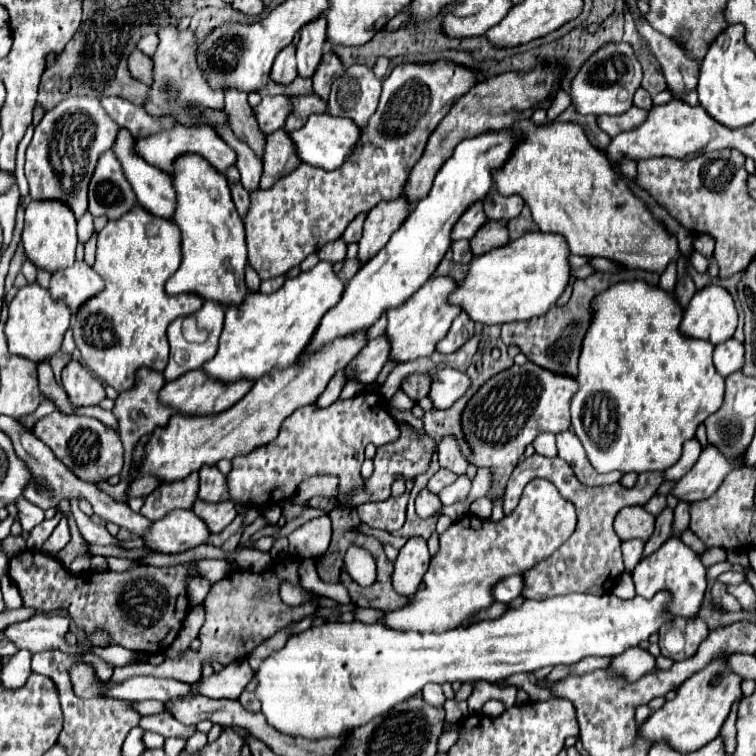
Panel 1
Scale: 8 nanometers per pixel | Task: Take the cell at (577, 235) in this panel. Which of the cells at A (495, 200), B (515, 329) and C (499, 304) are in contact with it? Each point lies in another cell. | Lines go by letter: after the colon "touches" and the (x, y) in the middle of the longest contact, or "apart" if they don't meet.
A: touches (510, 195)
B: touches (641, 270)
C: touches (560, 236)

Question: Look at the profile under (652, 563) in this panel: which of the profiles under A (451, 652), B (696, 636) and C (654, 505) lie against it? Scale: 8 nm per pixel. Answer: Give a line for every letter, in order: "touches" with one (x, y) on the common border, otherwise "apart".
A: touches (655, 594)
B: touches (685, 617)
C: apart

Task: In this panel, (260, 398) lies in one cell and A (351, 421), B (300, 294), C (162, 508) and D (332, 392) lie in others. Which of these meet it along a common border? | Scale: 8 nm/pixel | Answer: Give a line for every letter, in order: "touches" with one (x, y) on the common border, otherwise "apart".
A: touches (276, 435)
B: touches (280, 368)
C: touches (181, 479)
D: touches (327, 384)

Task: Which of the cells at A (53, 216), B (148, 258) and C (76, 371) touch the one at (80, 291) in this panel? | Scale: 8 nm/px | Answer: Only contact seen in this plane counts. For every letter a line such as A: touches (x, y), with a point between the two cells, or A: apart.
A: touches (64, 269)
B: touches (95, 296)
C: apart

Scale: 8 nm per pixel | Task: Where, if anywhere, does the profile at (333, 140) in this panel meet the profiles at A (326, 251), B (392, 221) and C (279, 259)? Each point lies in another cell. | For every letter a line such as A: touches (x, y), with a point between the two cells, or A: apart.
A: apart
B: apart
C: touches (343, 160)

